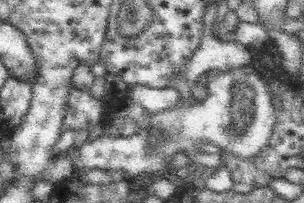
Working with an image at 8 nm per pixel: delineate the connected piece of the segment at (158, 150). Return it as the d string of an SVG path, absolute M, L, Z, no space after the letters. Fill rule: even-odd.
M233 68L217 79L210 81L209 95L200 104L185 100L175 109L155 115L153 128L149 132L132 136L115 136L104 132L96 139L82 145L72 145L60 155L71 164L71 171L95 171L95 169L122 169L129 175L145 175L157 171L157 161L163 155L173 155L177 151L191 150L193 139L208 139L214 149L226 147L239 155L251 155L267 143L271 135L275 117L271 108L271 98L267 94L265 82L255 74L243 74Z

